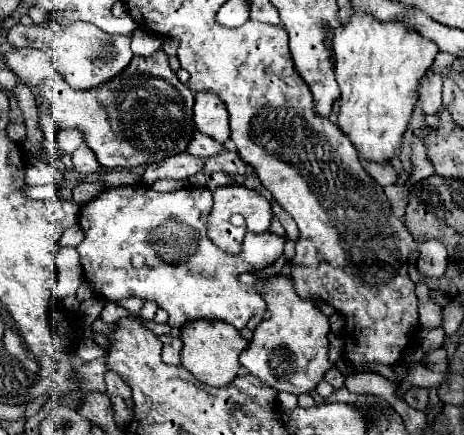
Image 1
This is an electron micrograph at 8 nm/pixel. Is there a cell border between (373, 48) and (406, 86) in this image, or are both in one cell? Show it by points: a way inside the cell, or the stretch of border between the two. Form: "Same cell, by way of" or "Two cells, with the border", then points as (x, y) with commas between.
Same cell, by way of (393, 64)

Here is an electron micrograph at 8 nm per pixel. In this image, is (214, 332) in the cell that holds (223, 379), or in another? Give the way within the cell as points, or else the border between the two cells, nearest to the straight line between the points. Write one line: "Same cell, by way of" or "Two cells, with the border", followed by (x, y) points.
Same cell, by way of (206, 356)

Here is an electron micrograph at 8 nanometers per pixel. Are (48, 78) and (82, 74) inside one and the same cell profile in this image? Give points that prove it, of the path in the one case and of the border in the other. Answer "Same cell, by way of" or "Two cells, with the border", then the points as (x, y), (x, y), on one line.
Two cells, with the border (54, 69), (74, 91), (85, 91), (101, 87), (104, 83), (121, 75), (135, 56)

